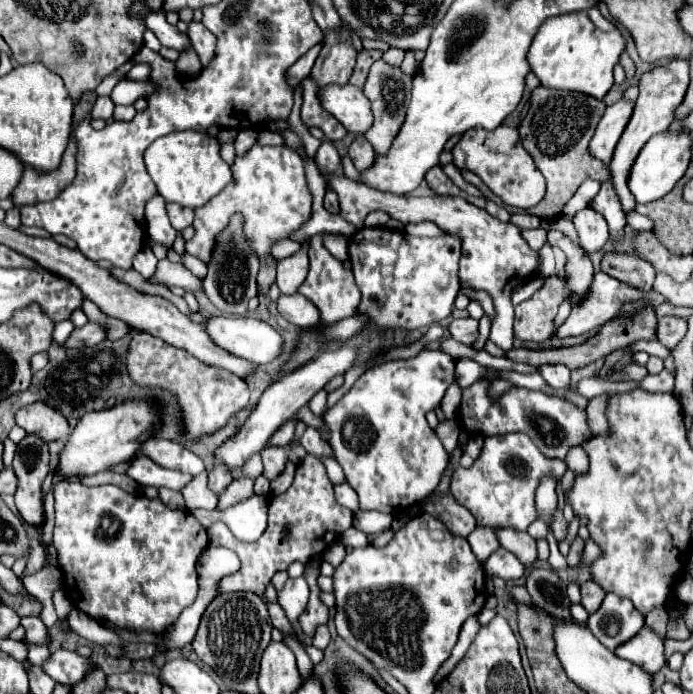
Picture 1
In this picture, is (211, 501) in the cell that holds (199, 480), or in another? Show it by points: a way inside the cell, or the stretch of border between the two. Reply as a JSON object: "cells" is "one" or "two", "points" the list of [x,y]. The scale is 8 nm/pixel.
{"cells":"one","points":[[200,492]]}

